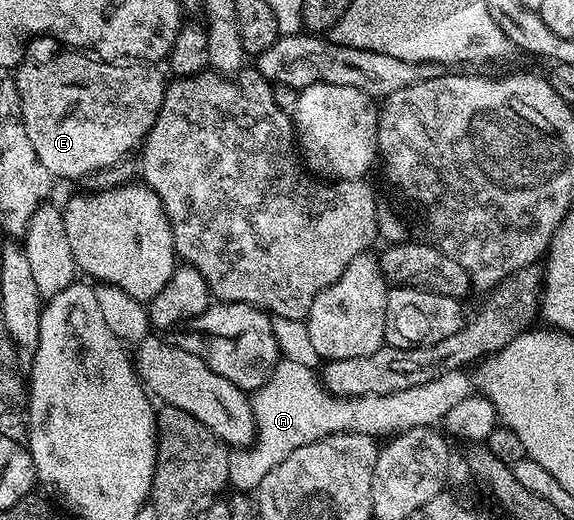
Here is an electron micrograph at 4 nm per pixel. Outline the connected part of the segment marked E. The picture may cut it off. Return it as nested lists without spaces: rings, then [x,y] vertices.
[[[62,50],[59,56],[50,58],[42,56],[37,60],[36,57],[27,55],[22,63],[16,69],[16,79],[18,89],[20,90],[20,106],[22,107],[22,117],[24,118],[24,130],[28,134],[28,138],[32,141],[32,150],[36,150],[36,156],[40,158],[40,162],[44,162],[44,170],[48,170],[51,176],[62,180],[78,180],[81,176],[86,178],[93,177],[95,172],[101,172],[105,169],[112,168],[123,163],[122,159],[149,136],[152,126],[158,121],[158,111],[166,97],[166,89],[168,87],[167,77],[162,77],[157,72],[157,67],[151,66],[146,62],[111,62],[108,60],[100,60],[93,55],[87,54],[82,50]]]

